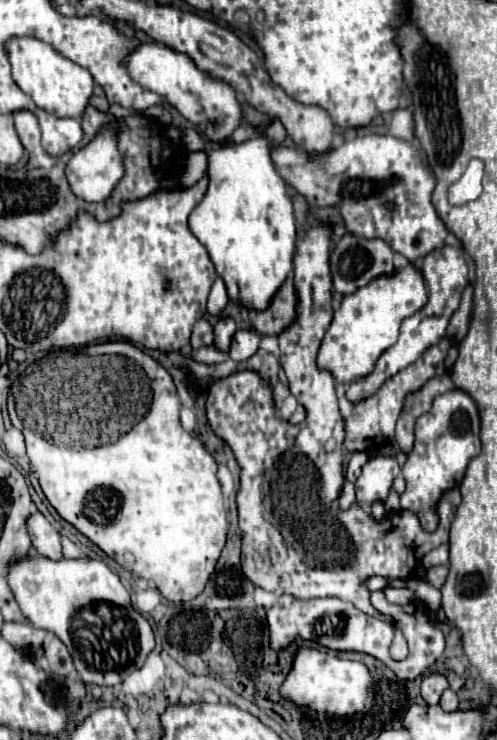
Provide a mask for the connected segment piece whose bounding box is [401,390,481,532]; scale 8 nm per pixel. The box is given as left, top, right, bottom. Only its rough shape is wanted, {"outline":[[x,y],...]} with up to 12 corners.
{"outline":[[449,390],[417,418],[401,508],[437,530],[437,502],[481,452],[479,412]]}

